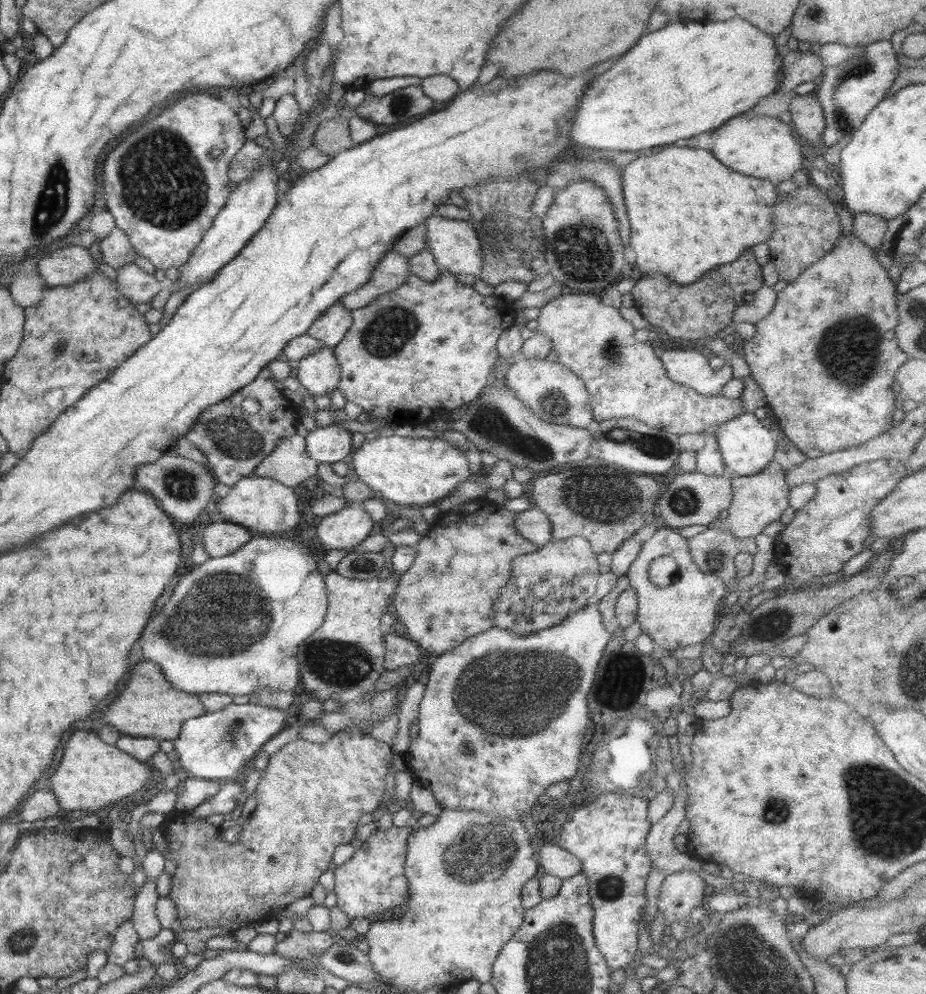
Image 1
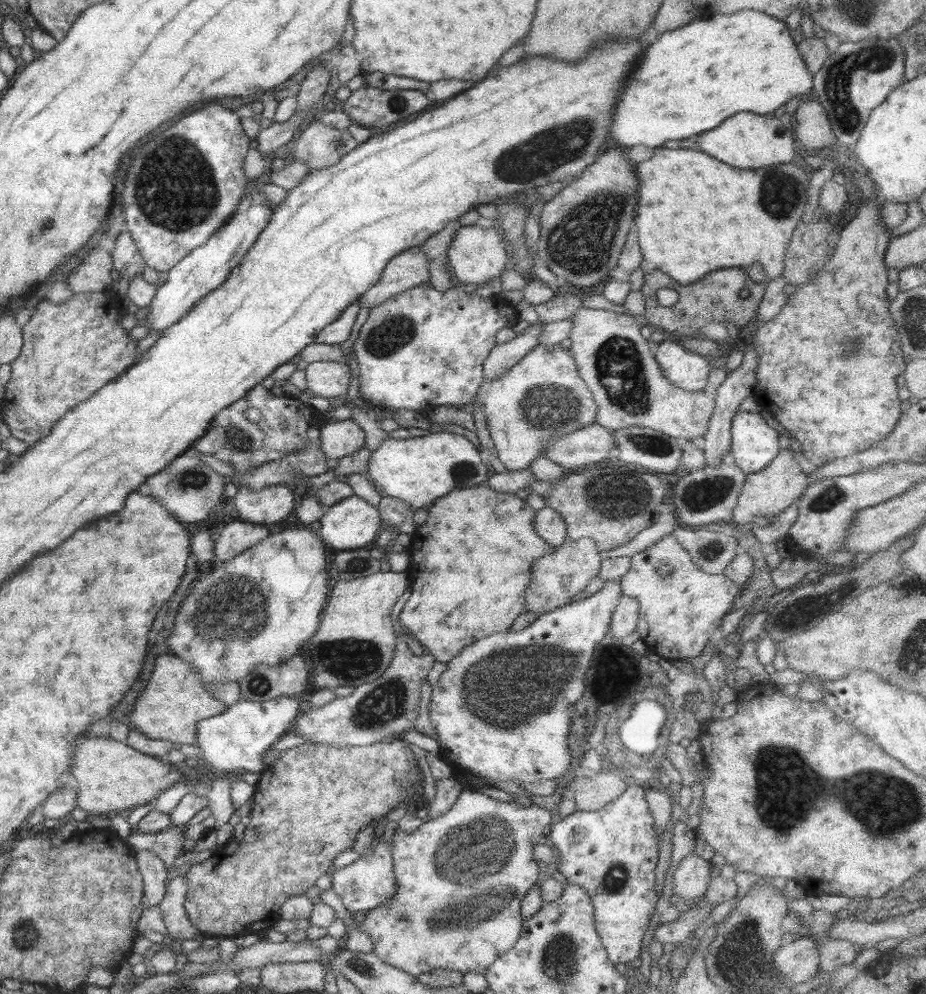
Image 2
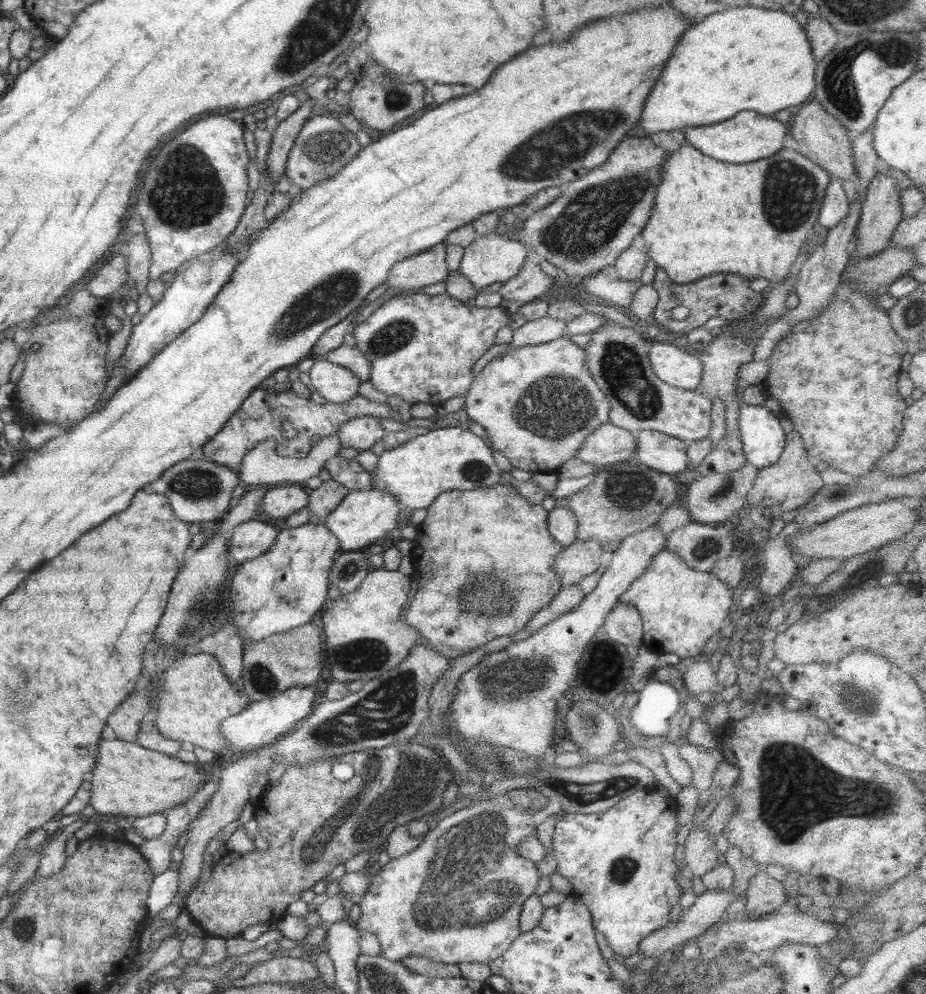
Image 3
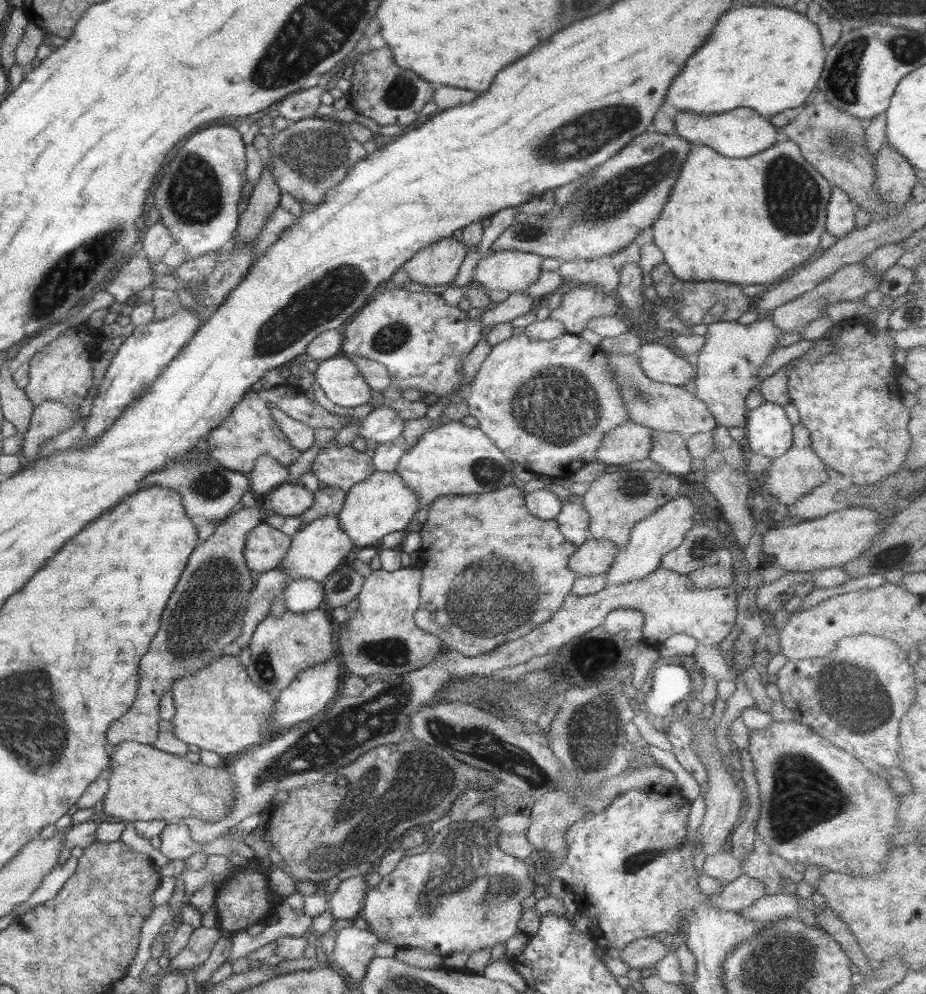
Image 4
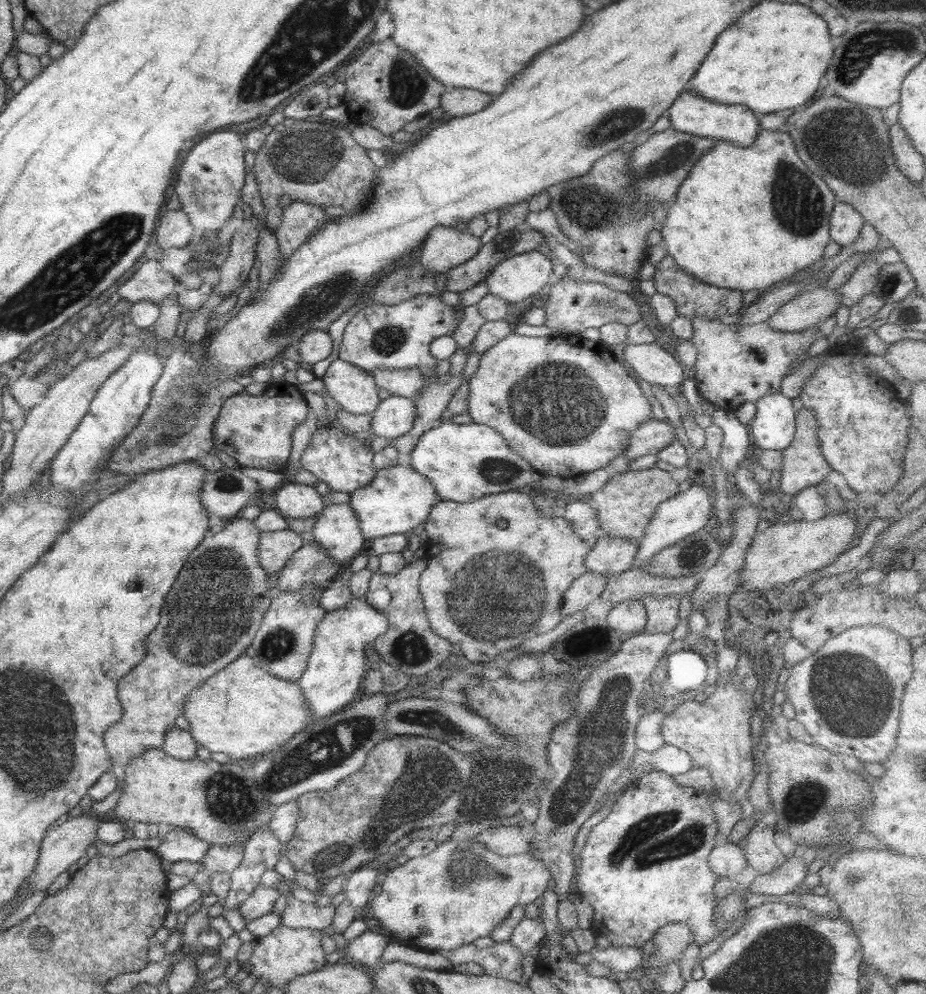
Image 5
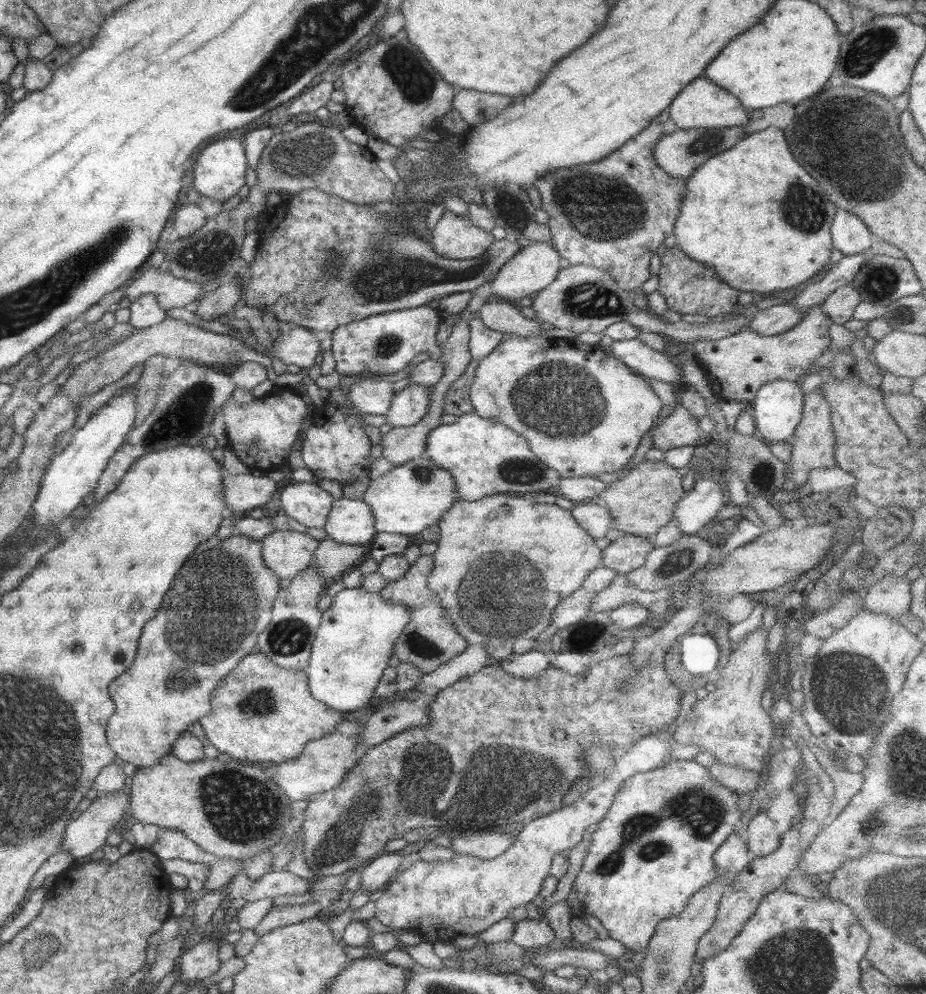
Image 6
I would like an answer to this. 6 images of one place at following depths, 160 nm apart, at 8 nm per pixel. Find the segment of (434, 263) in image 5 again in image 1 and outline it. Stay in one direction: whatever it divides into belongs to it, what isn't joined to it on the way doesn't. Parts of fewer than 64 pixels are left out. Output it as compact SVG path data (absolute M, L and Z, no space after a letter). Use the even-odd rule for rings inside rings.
M389 249L372 271L368 282L358 290L345 294L340 302L349 311L358 310L374 302L382 293L402 286L410 275L409 257Z

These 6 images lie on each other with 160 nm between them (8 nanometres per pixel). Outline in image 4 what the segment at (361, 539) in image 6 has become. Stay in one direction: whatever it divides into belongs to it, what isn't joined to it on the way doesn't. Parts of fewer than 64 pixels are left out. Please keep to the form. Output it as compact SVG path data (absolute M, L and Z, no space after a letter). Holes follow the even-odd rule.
M337 516L320 517L292 536L290 548L277 567L287 574L286 584L296 579L310 579L322 585L326 577L344 562L354 546L348 534L341 528Z

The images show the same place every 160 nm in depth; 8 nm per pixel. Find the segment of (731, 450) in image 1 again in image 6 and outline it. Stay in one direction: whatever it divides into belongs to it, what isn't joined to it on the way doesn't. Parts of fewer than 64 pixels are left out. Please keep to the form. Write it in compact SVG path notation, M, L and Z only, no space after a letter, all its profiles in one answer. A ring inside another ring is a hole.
M774 380L760 387L752 403L756 434L766 442L790 442L802 418L804 396L802 387L796 381Z

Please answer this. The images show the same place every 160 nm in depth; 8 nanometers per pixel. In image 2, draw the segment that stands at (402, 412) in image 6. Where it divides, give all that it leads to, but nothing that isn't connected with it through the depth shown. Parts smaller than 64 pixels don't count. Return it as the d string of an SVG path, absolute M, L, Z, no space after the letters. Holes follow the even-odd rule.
M353 419L329 420L320 428L320 448L326 458L352 455L365 447L365 433Z

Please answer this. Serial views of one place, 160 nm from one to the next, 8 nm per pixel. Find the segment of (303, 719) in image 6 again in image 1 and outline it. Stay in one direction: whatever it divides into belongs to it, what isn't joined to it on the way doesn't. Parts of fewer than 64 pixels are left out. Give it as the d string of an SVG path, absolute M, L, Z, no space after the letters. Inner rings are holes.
M150 661L140 662L124 684L120 695L113 696L113 702L104 711L102 722L108 723L124 735L154 738L159 741L178 738L182 725L189 718L196 718L205 711L202 701L195 694L175 689L165 679L161 668Z

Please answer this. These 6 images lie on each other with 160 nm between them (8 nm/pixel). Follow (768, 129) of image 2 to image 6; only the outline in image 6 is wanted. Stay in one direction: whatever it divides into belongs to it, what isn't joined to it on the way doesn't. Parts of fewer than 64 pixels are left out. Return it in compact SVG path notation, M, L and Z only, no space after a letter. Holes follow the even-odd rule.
M704 74L688 83L670 103L668 110L669 118L674 120L680 129L722 129L742 125L746 127L751 121L747 108L738 102L733 94L710 82Z

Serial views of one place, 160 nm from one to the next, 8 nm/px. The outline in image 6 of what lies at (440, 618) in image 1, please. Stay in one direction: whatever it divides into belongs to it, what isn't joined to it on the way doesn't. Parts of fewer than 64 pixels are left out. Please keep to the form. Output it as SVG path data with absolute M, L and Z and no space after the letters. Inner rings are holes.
M507 493L484 496L475 502L457 498L440 522L438 549L432 554L434 568L427 585L436 593L467 646L482 646L489 656L507 661L513 640L535 639L551 631L552 611L561 600L576 592L586 577L603 564L603 549L568 510L556 504L538 504L532 499Z

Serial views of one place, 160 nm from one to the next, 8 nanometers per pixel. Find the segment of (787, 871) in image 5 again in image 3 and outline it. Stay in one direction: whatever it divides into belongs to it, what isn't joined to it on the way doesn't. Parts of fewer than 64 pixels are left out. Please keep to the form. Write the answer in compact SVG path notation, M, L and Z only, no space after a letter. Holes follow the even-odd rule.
M706 891L701 896L697 896L695 902L688 909L682 910L682 916L676 923L668 922L662 929L657 929L644 937L639 942L639 952L643 958L662 958L674 950L678 945L683 946L686 942L694 940L704 931L710 930L714 924L718 923L718 918L726 912L728 905L735 902L736 897L732 891L722 892L719 891Z

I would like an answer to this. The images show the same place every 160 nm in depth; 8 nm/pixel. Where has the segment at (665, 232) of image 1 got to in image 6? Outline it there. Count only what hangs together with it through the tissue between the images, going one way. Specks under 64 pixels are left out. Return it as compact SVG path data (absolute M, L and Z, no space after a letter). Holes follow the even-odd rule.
M780 128L749 133L730 150L706 160L685 180L687 194L673 234L694 261L709 266L728 286L767 296L814 278L830 262L831 226L837 211L820 184L794 160Z

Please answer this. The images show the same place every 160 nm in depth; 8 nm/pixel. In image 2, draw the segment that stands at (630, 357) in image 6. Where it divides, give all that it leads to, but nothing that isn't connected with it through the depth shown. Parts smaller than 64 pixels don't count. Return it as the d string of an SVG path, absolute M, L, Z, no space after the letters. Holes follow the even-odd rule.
M662 341L656 346L655 359L664 377L684 391L704 392L712 368L707 357L703 357L688 345Z

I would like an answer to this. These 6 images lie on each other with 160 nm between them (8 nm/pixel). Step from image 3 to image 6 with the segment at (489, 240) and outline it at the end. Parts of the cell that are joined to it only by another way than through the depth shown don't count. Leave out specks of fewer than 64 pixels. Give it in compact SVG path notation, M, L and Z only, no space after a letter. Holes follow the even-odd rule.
M523 242L519 247L519 252L499 268L497 275L490 282L492 297L513 303L532 292L544 290L551 282L554 282L559 273L560 258L558 251L549 242Z

